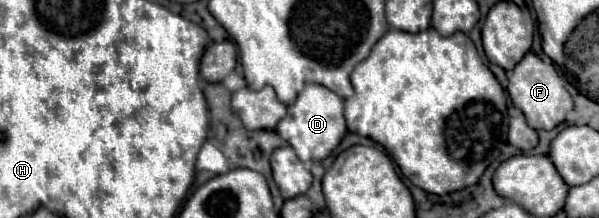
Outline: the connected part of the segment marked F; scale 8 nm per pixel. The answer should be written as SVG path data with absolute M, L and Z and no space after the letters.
M529 51L515 65L515 69L509 77L507 91L509 91L513 105L525 113L527 123L537 131L557 127L559 123L565 121L565 115L573 109L573 99L571 99L569 91L563 87L563 79L557 75L555 67L551 63L541 61L541 57L537 57L533 51Z

